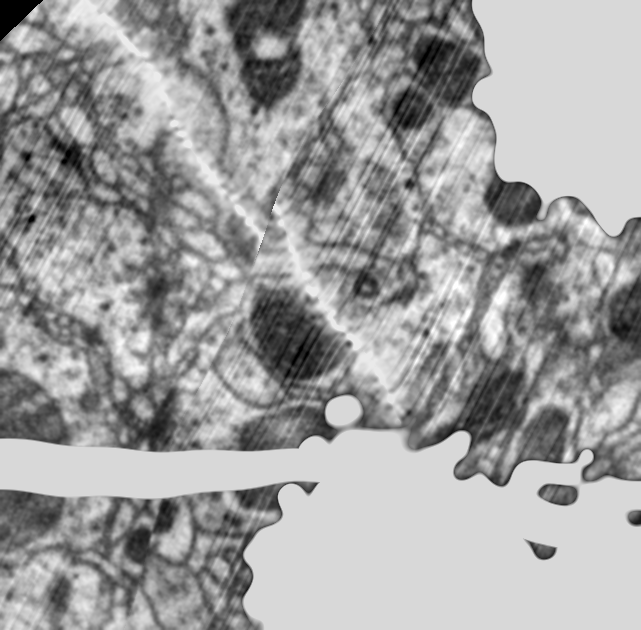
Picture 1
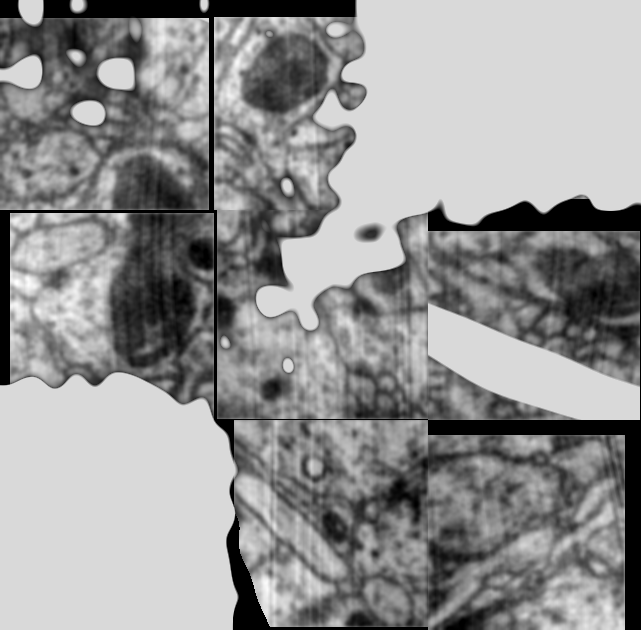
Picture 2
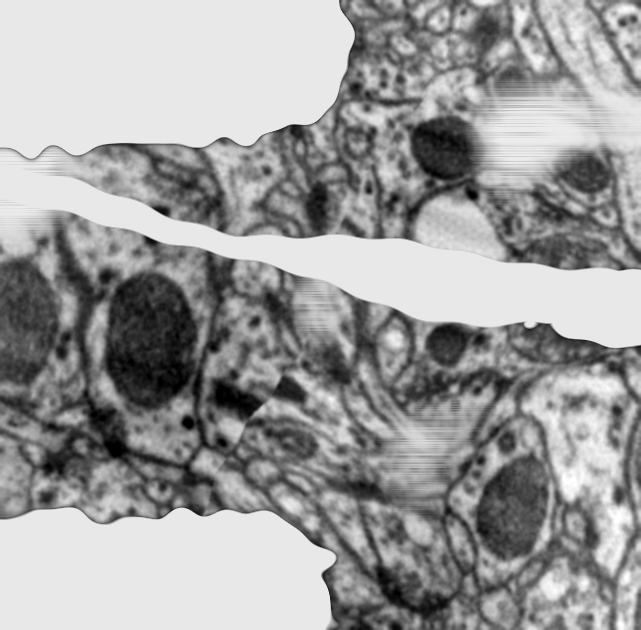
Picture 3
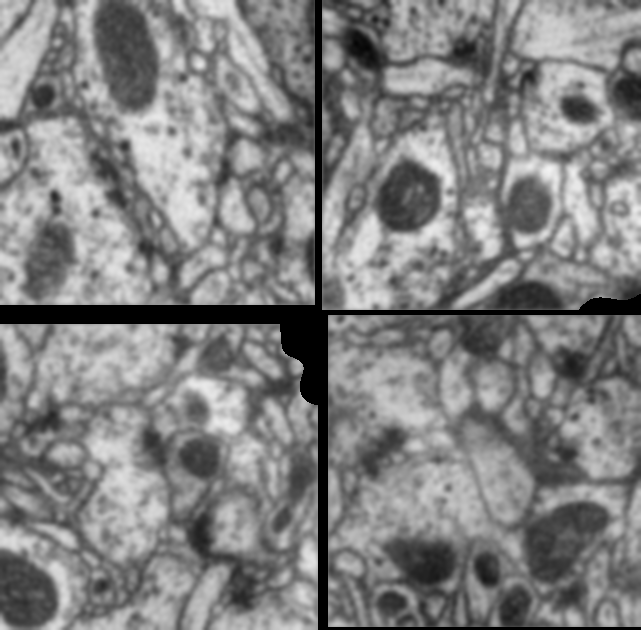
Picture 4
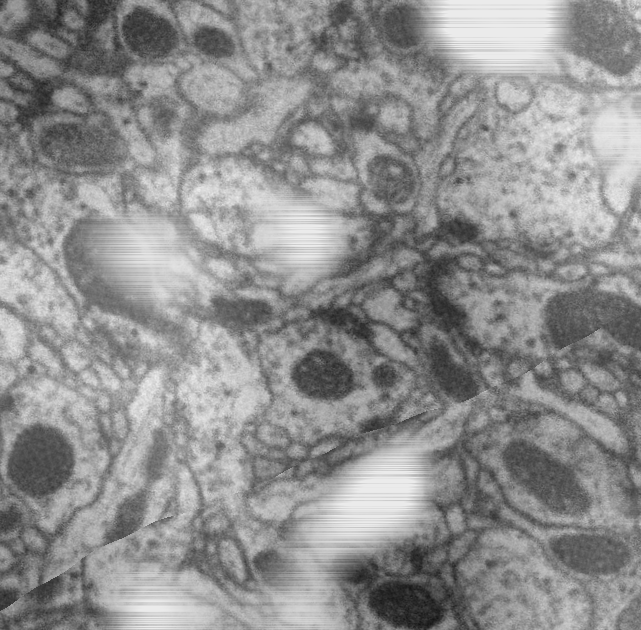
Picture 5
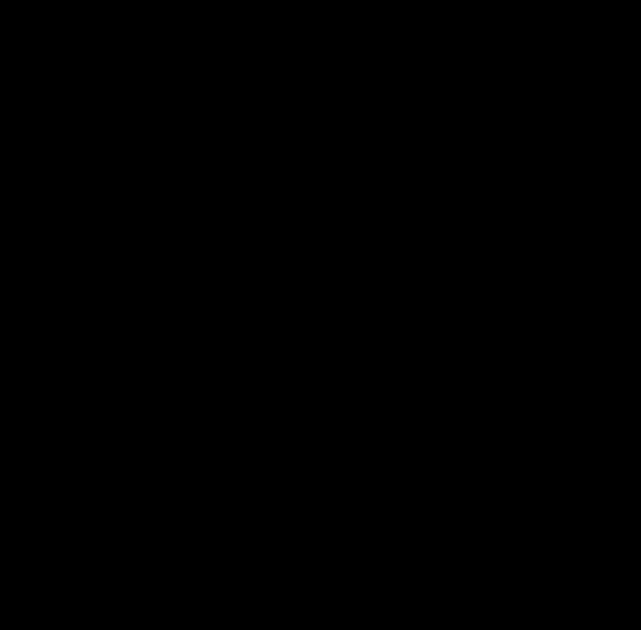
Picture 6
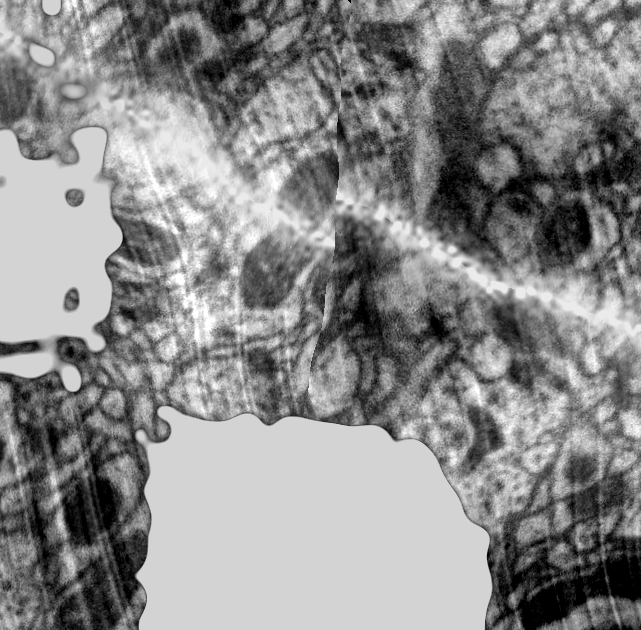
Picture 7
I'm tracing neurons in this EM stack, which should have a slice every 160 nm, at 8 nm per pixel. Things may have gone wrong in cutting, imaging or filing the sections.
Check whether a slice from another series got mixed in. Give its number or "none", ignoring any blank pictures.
3

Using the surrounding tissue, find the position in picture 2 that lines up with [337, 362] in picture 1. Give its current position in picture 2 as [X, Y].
[326, 53]

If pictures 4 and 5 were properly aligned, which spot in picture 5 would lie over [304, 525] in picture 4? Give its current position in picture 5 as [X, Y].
[220, 608]

